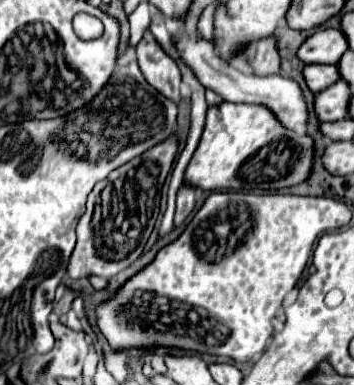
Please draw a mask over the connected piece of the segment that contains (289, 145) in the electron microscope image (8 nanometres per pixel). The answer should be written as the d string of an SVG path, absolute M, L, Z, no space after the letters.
M223 103L221 107L209 107L207 123L203 137L185 169L183 183L203 191L219 191L219 189L233 189L233 191L269 191L299 185L309 177L313 161L313 141L307 135L297 135L275 119L275 115L261 107L261 105L233 105Z

